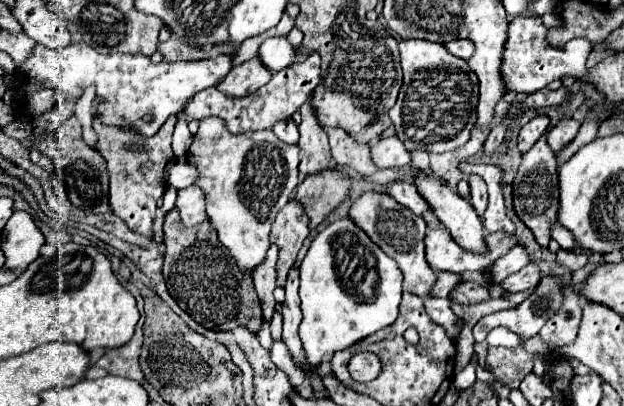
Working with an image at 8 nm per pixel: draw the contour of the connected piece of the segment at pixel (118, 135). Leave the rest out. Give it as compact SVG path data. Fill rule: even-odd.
M171 116L161 130L153 138L143 138L141 134L103 126L99 120L93 120L93 130L97 132L97 150L107 160L107 172L111 176L111 188L109 188L109 204L115 216L119 216L129 230L139 232L143 236L153 234L153 220L157 214L157 198L163 196L167 186L167 170L173 166L175 156L171 150L171 136L175 128L177 116ZM127 144L145 144L145 152L131 152L127 150Z

